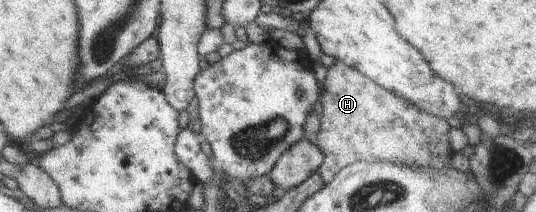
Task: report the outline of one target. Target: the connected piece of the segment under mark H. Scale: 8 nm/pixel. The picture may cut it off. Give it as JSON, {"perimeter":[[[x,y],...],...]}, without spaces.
{"perimeter":[[[336,61],[328,67],[319,101],[323,110],[319,118],[320,128],[316,146],[323,154],[323,161],[317,172],[320,173],[324,184],[332,182],[339,170],[356,161],[368,163],[370,160],[388,160],[400,164],[416,164],[416,167],[432,167],[437,171],[443,170],[444,167],[452,167],[450,158],[454,155],[454,151],[448,139],[451,127],[444,119],[404,102],[402,98],[392,94],[392,91],[382,88],[347,64]]]}

